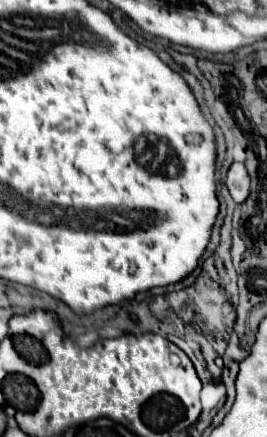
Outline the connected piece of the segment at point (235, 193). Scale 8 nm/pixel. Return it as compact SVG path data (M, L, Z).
M243 163L231 165L231 169L227 171L225 185L237 203L243 203L249 197L249 173Z

